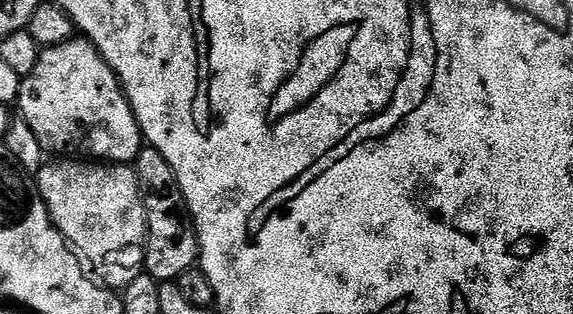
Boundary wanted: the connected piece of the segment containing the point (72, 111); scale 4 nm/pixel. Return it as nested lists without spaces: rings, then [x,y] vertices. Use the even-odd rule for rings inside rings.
[[[88,39],[64,41],[62,45],[42,49],[31,75],[21,78],[20,105],[20,116],[30,125],[31,131],[35,131],[35,139],[39,139],[46,154],[57,153],[53,155],[65,159],[92,159],[97,163],[129,165],[136,162],[142,151],[141,128],[121,89],[121,82]]]

